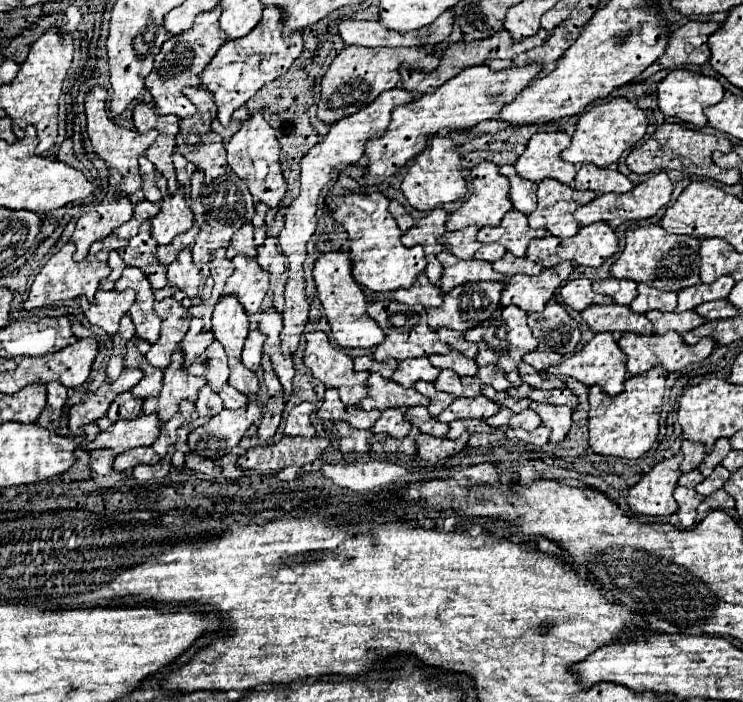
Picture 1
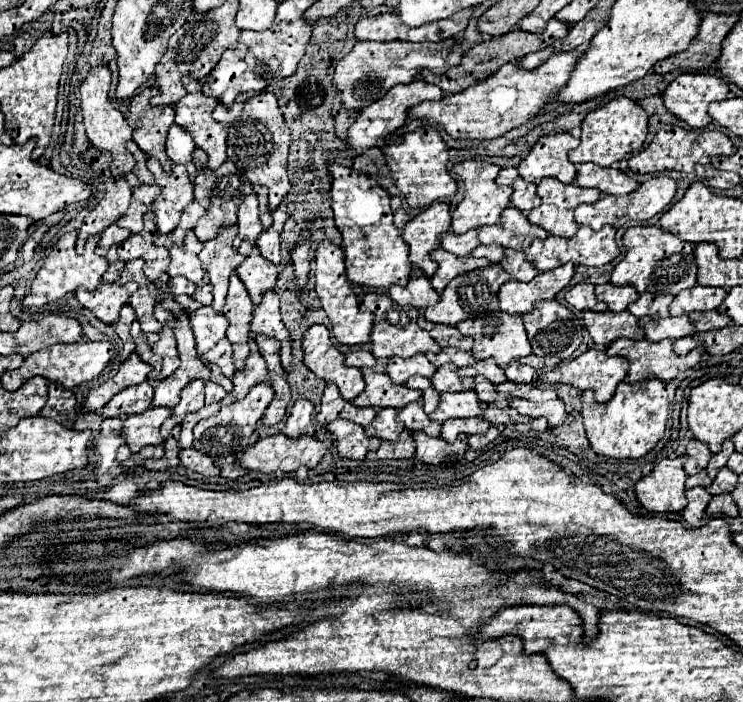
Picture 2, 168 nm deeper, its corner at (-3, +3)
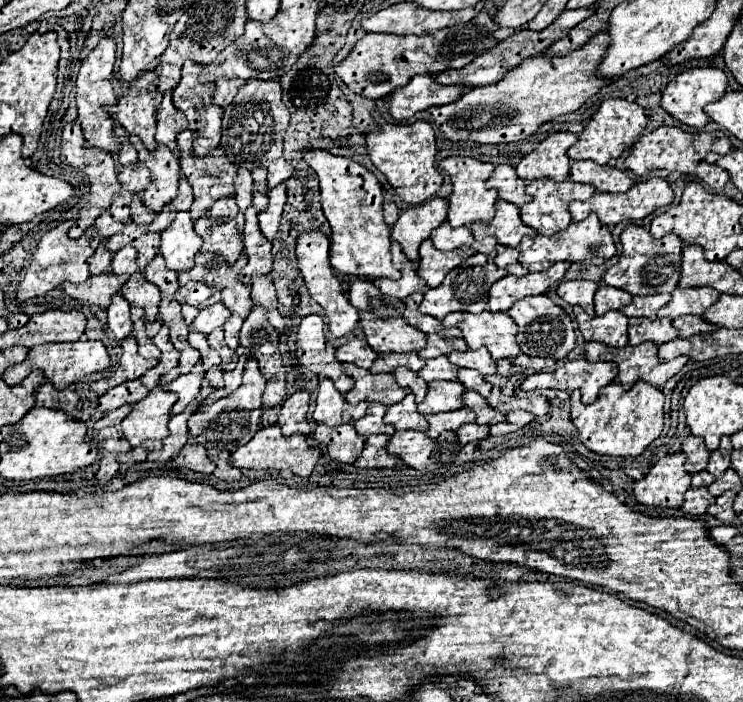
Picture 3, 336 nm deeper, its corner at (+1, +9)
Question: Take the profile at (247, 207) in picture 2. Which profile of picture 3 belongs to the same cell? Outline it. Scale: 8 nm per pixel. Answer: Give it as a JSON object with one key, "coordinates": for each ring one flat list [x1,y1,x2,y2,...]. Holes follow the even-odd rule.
{"coordinates":[[239,167,237,177,235,177,235,201,241,211,245,211,251,205,251,197,253,197,251,187,253,187,253,181,251,181,249,171]]}

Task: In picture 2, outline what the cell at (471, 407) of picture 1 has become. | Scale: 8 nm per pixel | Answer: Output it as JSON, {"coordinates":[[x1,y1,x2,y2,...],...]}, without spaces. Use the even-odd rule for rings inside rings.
{"coordinates":[[475,391,443,393,439,407,429,417,443,423,453,417,481,417,481,411,481,401]]}

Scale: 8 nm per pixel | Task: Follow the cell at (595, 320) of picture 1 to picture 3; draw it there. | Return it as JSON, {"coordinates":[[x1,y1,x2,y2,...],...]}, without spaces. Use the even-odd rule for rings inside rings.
{"coordinates":[[573,307,575,321,585,341,597,341,607,347,627,345,627,317,621,311,607,311,601,317,589,317,581,307]]}

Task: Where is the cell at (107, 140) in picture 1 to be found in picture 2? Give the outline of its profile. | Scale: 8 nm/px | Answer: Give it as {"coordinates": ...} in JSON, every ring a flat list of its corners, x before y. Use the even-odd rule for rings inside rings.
{"coordinates":[[95,67,81,83,81,113,83,123,87,129,89,143,99,151,109,151,113,155,111,173,115,177,125,177,135,167,135,157,127,151,125,143,133,137,133,127,127,123,121,111,117,111,109,101,109,87,111,87,111,71,107,67]]}

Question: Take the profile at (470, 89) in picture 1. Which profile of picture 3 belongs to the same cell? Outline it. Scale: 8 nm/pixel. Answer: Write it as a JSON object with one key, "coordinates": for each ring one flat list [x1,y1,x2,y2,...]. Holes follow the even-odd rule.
{"coordinates":[[597,33,585,47,563,57,529,57,511,69,499,83,469,89,461,99,449,105,433,107,433,119,449,141,509,143,531,137,543,123,559,115,577,111,587,99,609,85,611,79,599,77,599,63,609,47,609,33]]}

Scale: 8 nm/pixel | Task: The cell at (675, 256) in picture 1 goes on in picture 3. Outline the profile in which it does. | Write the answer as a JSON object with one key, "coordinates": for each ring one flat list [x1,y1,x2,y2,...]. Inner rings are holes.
{"coordinates":[[627,225,621,233,621,255,619,261,607,269,603,275,603,283,611,287,621,287,631,295,655,295,655,293,671,293,677,287,681,273,681,249,683,241,677,235,665,235,663,239,653,239,647,227]]}

